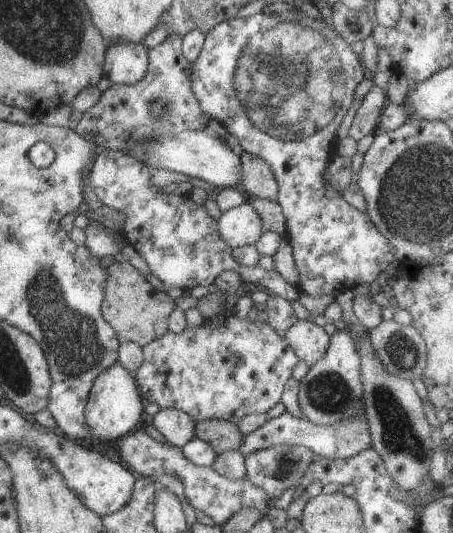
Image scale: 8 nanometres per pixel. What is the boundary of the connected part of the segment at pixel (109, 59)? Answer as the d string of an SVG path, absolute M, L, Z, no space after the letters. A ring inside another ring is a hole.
M115 43L107 46L102 64L103 74L112 84L137 82L148 65L147 49L139 43Z

